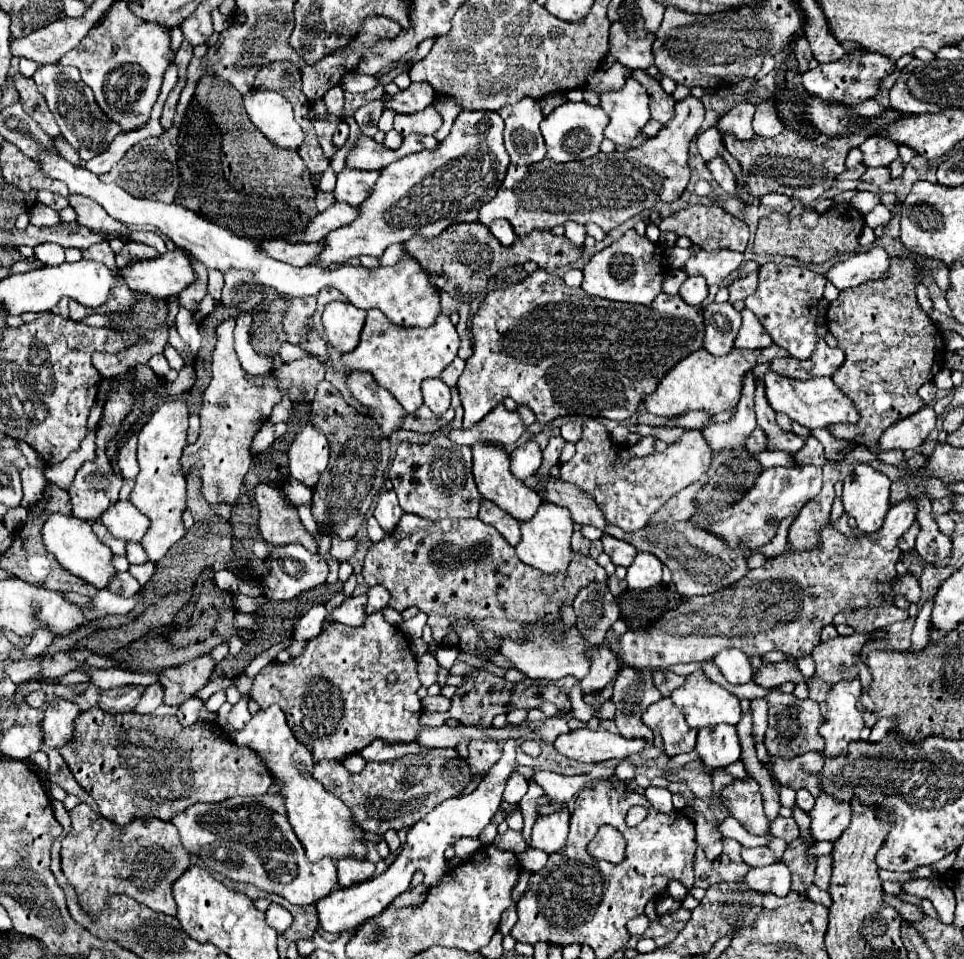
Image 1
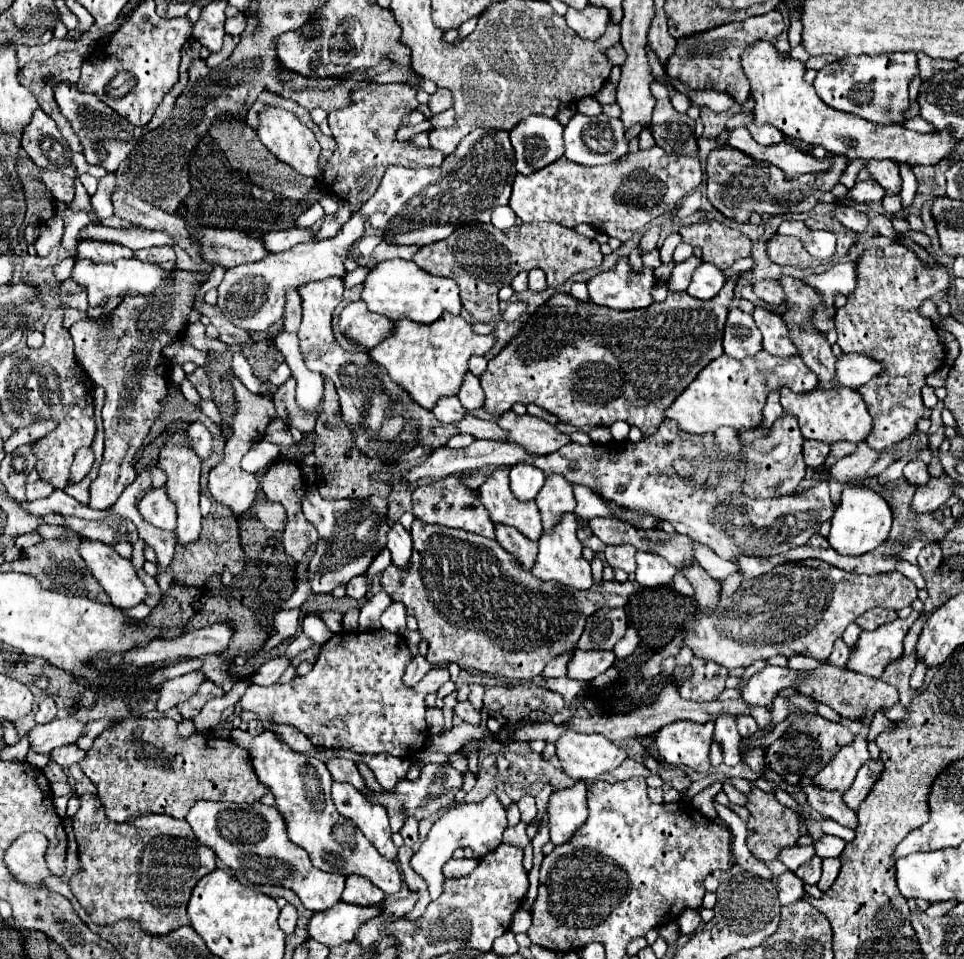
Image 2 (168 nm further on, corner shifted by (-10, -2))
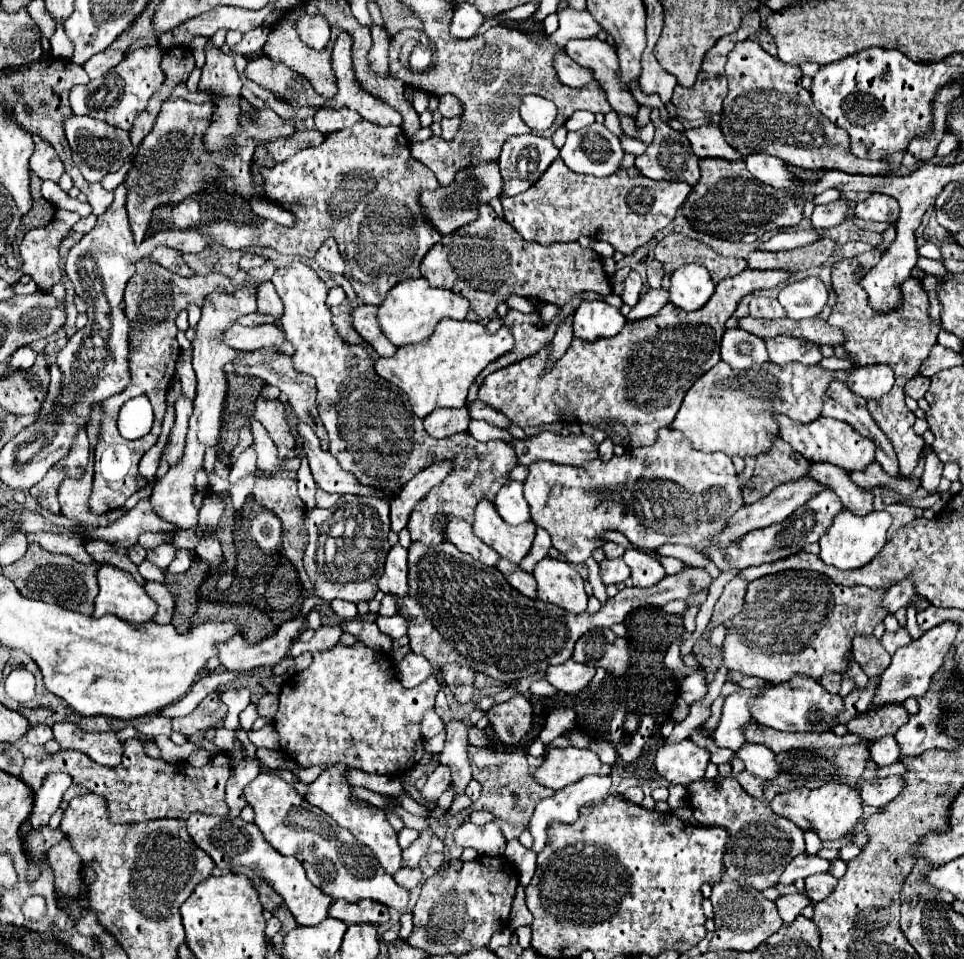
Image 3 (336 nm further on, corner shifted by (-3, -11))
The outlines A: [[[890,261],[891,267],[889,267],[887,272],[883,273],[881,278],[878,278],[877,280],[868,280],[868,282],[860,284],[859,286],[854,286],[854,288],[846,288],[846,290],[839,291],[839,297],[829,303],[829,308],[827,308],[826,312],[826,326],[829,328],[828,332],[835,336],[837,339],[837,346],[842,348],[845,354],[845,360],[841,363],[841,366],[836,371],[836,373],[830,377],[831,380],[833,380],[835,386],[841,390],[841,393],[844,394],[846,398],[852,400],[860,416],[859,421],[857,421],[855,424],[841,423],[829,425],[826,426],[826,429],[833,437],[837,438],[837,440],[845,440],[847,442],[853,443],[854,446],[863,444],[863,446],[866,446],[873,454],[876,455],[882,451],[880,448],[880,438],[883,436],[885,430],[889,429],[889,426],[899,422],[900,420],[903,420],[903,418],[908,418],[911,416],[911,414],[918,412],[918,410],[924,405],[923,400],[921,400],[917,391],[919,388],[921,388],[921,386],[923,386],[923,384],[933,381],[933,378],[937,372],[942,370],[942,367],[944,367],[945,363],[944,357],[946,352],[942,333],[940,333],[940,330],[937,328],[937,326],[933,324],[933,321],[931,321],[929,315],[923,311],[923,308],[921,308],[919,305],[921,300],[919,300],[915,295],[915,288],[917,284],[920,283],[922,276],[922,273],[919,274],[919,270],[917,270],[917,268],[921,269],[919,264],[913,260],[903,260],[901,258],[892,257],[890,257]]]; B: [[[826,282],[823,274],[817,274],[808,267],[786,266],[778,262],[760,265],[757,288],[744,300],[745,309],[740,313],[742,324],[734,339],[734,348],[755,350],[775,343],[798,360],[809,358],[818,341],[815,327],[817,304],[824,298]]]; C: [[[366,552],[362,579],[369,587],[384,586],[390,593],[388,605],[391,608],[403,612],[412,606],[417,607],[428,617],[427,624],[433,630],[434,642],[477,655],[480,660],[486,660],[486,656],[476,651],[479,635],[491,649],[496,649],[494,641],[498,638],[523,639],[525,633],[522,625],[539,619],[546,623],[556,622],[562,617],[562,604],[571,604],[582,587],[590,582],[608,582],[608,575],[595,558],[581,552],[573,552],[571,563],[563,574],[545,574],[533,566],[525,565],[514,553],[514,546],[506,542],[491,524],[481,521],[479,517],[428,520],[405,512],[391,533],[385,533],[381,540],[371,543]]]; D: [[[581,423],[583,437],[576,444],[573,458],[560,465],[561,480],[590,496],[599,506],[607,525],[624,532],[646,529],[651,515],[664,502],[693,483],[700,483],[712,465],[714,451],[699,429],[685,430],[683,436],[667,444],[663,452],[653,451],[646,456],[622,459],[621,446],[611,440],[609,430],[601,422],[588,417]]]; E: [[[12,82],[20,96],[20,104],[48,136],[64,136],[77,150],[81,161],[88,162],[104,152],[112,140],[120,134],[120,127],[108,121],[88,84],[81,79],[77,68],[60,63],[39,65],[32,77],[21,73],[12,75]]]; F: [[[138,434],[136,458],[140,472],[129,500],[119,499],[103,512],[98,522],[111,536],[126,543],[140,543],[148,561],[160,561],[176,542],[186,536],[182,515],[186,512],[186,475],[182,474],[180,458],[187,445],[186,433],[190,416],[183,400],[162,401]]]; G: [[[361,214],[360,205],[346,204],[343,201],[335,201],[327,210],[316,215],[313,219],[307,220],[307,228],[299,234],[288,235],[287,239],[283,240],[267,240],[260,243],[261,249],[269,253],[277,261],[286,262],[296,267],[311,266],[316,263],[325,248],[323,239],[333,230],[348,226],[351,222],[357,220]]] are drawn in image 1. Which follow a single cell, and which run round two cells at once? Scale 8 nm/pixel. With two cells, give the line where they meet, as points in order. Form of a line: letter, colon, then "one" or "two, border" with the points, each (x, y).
A: one
B: two, border (745, 309), (748, 309), (757, 318), (774, 342)
C: one
D: one
E: two, border (32, 77), (31, 79), (38, 92), (44, 98), (60, 134)
F: two, border (127, 500), (149, 522), (140, 542)
G: two, border (286, 240), (292, 242), (299, 240), (308, 242), (322, 240)

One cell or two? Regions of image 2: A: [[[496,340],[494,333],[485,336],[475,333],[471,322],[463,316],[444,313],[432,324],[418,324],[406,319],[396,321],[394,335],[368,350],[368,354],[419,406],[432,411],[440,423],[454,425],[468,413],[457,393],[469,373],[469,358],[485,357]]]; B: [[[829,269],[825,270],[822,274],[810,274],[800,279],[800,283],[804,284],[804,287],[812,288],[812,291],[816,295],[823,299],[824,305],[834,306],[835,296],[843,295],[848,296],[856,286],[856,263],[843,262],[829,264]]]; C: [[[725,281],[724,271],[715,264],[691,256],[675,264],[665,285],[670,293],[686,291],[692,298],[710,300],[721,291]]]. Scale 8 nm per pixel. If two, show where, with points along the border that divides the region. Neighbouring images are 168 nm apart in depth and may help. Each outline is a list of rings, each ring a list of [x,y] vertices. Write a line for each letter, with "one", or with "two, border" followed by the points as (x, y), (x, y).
A: two, border (456, 395), (441, 397), (432, 408), (432, 411)
B: one
C: two, border (701, 260), (691, 272), (690, 282), (685, 288), (686, 290)

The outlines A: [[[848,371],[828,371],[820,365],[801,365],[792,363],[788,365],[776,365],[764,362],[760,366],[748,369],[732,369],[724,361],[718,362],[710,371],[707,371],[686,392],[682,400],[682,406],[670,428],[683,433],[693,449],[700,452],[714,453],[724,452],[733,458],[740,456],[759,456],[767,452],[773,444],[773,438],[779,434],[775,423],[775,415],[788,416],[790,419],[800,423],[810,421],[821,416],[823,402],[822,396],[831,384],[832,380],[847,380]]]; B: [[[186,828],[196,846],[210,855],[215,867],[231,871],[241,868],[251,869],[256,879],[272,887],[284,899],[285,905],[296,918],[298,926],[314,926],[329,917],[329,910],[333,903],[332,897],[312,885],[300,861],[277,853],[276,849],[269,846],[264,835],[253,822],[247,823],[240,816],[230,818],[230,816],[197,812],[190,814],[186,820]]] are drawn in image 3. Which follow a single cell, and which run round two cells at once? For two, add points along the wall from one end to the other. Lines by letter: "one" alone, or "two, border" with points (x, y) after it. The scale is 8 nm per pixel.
A: one
B: one

